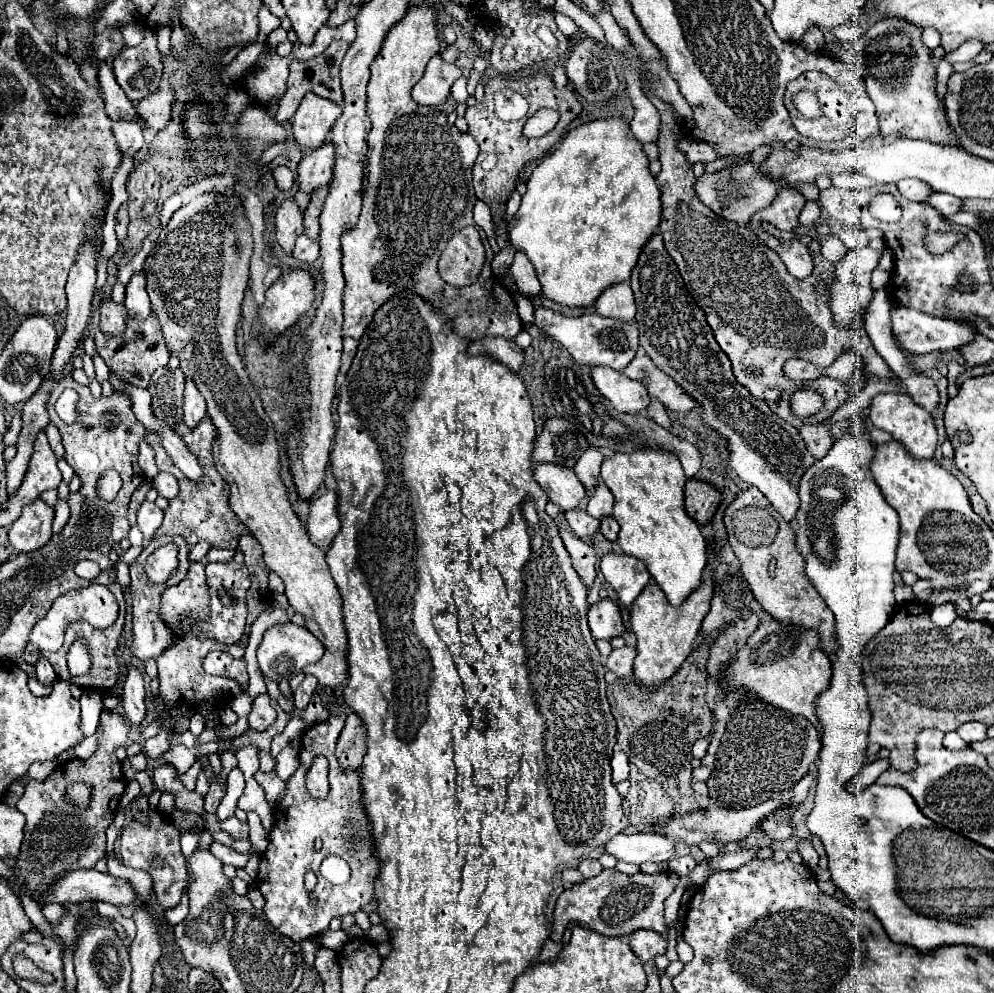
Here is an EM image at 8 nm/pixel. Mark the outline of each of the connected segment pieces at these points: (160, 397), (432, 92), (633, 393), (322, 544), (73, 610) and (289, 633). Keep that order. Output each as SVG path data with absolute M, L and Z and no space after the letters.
M158 368L148 382L148 392L152 394L152 412L156 418L170 426L182 422L184 374L180 368Z
M434 54L424 70L424 76L412 88L412 100L420 106L444 104L450 94L450 88L458 76L462 76L458 66L444 62L440 54Z
M594 366L590 370L590 376L598 392L608 398L618 412L636 414L648 408L650 398L644 384L630 380L622 372L616 372L608 366Z
M324 492L310 504L310 518L306 524L312 544L326 550L340 530L336 512L336 492Z
M90 584L88 588L82 588L82 590L74 590L74 592L68 592L68 596L60 596L58 602L52 604L48 616L44 620L40 620L32 632L30 632L30 640L28 644L32 644L34 648L46 652L56 652L60 650L60 644L64 642L64 630L66 626L72 622L72 620L86 620L90 622L94 628L108 628L116 622L118 618L118 602L114 598L114 594L102 586L102 584Z
M284 622L284 624L274 624L264 632L262 644L258 648L258 664L262 672L266 672L266 676L270 676L274 682L280 682L284 678L286 680L294 678L304 666L318 662L322 654L324 654L324 646L310 630L296 626L292 622Z

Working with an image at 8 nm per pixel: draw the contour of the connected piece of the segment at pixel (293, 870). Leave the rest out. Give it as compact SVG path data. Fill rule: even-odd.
M338 702L336 716L330 716L326 722L318 722L304 732L300 748L300 766L296 774L286 782L286 792L282 800L274 806L276 824L270 830L270 844L260 856L256 882L266 898L264 914L274 924L274 928L278 928L284 936L292 938L294 942L320 936L324 930L328 930L332 918L356 914L374 900L374 882L378 878L380 864L372 846L372 822L368 820L362 802L360 772L352 768L344 770L334 756L334 748L344 728L344 722L346 704ZM318 754L326 756L330 762L330 792L324 800L310 796L310 792L306 790L306 774ZM352 788L356 788L356 800ZM316 840L322 842L322 848L318 852L314 850ZM330 854L344 858L350 866L350 880L342 886L330 884L320 874L320 864ZM306 870L312 870L318 876L318 884L312 890L312 894L318 898L316 908L310 906L310 892L304 886Z

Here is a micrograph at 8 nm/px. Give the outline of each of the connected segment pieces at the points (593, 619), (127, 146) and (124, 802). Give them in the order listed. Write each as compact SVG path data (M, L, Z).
M610 598L600 600L598 604L590 606L588 610L588 626L592 630L592 636L610 640L614 636L622 636L624 634L624 622L618 610L618 604L612 602Z
M122 120L122 122L114 124L112 132L114 132L114 138L116 138L116 144L120 148L122 158L124 156L134 158L138 154L138 150L144 146L144 136L142 136L142 130L138 124Z
M128 780L126 790L124 790L124 794L122 794L122 800L120 800L120 806L122 806L122 808L128 808L128 804L130 804L138 794L140 794L138 782L136 782L136 780Z

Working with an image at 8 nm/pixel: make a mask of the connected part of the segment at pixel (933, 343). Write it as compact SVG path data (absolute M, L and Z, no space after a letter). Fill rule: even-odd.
M892 306L892 328L894 328L894 336L898 338L900 346L908 352L908 354L926 354L926 352L948 352L948 350L956 350L962 344L968 344L978 332L968 324L968 322L958 322L958 320L946 320L946 318L938 318L938 316L930 316L906 306Z

